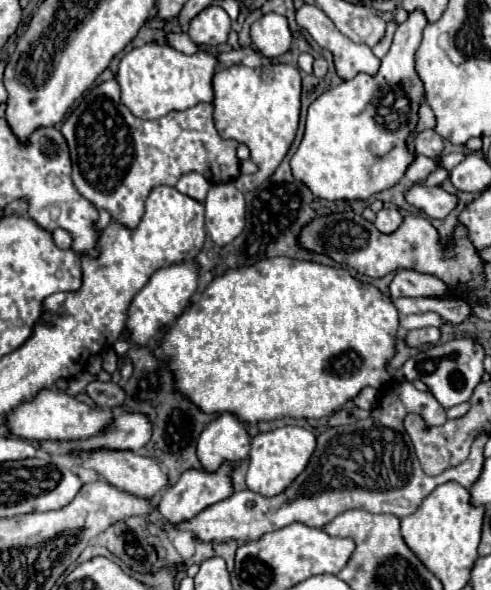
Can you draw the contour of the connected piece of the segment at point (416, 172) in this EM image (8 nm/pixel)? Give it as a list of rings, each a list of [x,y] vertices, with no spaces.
[[[416,155],[414,163],[406,171],[406,177],[412,183],[422,183],[436,169],[440,169],[440,161],[438,159],[430,159],[430,157],[424,157],[424,155]]]

